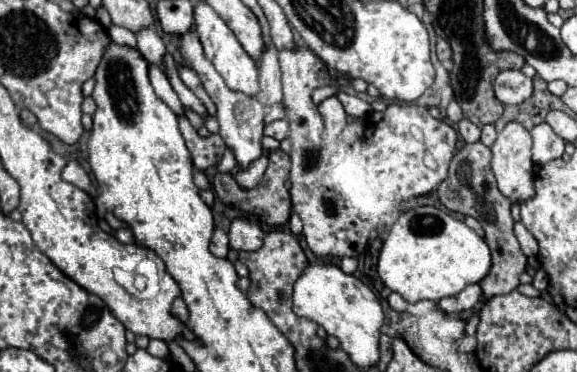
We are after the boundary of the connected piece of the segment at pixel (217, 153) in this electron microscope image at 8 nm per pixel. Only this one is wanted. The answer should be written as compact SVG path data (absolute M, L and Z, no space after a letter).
M178 116L178 124L180 124L180 132L186 140L186 146L192 154L194 166L198 170L206 170L210 166L216 166L226 150L226 144L220 138L220 134L212 134L208 138L198 136L198 132L192 128L192 124L188 122L186 116Z

